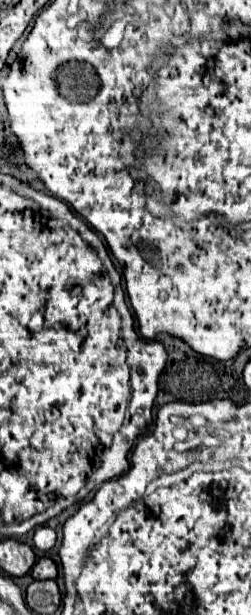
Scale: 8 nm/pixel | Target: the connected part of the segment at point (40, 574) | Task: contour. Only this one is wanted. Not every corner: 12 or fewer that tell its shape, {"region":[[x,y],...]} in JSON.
{"region":[[41,557],[31,569],[33,579],[57,579],[57,565]]}

